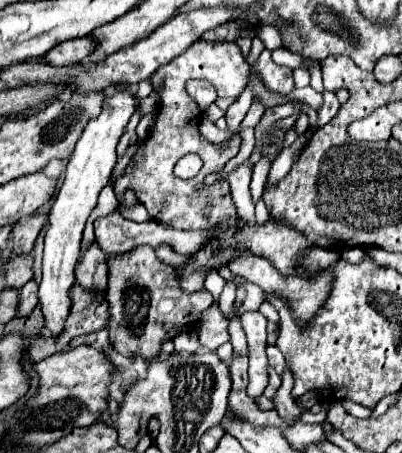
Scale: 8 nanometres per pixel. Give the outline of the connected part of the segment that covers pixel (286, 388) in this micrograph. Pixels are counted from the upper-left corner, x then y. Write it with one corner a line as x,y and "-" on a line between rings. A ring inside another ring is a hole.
284,364
284,372
282,372
280,380
282,380
282,386
278,388
276,396
272,398
272,402
274,402
274,410
276,410
282,418
288,418
288,422
296,422
300,410
296,408
294,398
290,396
290,392
292,392
292,384
294,384
294,376
292,376
292,370
290,370
288,364

